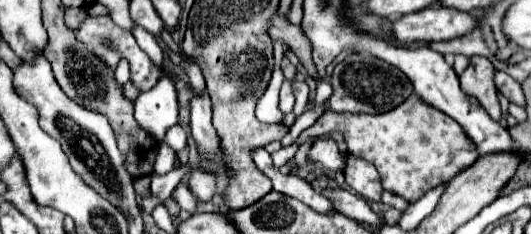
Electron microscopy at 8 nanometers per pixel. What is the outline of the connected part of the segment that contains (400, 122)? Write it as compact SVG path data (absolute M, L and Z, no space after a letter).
M410 95L396 109L380 115L324 113L310 129L302 131L300 137L308 141L310 137L322 137L330 131L340 131L350 153L376 165L382 187L394 195L400 195L408 203L414 203L430 189L448 183L478 159L476 145L468 141L464 129L460 129L460 125L456 125L456 121L448 115L422 103L416 95Z

